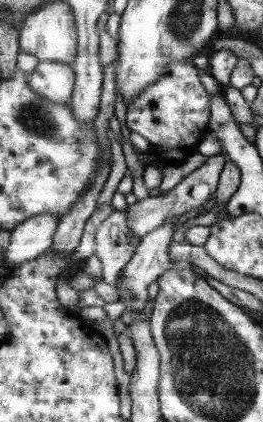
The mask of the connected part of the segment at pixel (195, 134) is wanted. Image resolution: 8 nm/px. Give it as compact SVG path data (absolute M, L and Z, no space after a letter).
M191 61L169 62L163 76L145 88L127 105L127 126L150 144L150 153L167 165L179 166L187 156L196 155L211 120L211 100L200 80L199 69Z

